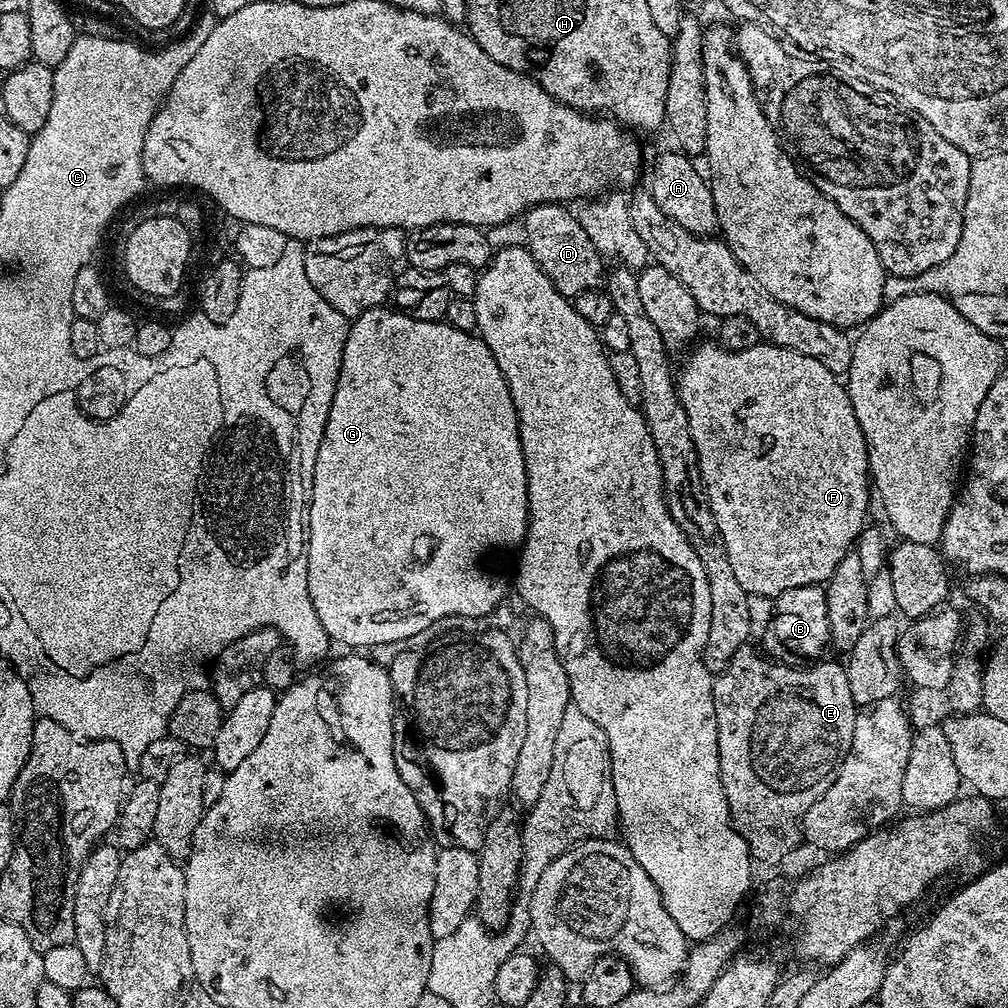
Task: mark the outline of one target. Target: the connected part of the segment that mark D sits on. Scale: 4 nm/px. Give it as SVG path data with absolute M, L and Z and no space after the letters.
M536 204L524 213L528 253L538 266L554 282L556 289L569 298L582 294L582 290L600 288L606 280L605 257L590 242L586 230L582 230L580 217L571 207L564 204Z

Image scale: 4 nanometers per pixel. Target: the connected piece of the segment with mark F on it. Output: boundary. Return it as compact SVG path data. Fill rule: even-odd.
M719 342L699 344L697 343L687 353L688 361L681 368L679 365L676 389L686 410L686 418L690 422L690 438L698 454L698 466L702 474L706 498L710 502L714 522L718 522L718 534L722 534L722 542L726 546L726 558L730 558L734 578L738 578L742 590L746 590L749 596L769 598L781 596L786 590L794 590L794 586L823 585L830 578L830 574L834 574L834 566L838 566L838 562L842 562L842 558L853 551L869 519L868 443L862 434L862 426L858 426L858 418L854 414L854 406L850 402L847 387L842 383L841 377L826 370L826 366L818 362L818 358L798 354L798 350L779 348L777 344L767 342L761 342L750 350L737 352L726 350Z

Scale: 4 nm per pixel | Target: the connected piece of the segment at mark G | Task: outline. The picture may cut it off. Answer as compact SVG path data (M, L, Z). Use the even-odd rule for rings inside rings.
M381 306L381 307L378 307L378 308L371 308L371 309L370 309L370 310L366 310L366 311L365 311L365 312L364 312L364 313L363 313L363 314L362 314L362 315L361 315L361 316L357 316L357 317L355 317L355 319L353 319L353 320L352 320L352 321L351 321L351 323L349 323L349 325L348 325L348 337L347 337L347 338L346 338L346 346L345 346L345 347L344 347L344 349L343 349L343 350L342 350L342 366L341 366L341 367L340 367L340 373L339 373L339 374L338 374L338 386L337 386L337 387L336 387L336 389L335 389L335 390L334 390L334 402L333 402L333 403L332 403L332 405L331 405L331 406L330 406L330 414L329 414L329 415L328 415L328 417L327 417L327 418L326 418L326 430L325 430L325 431L324 431L324 433L323 433L323 434L322 434L322 442L321 442L321 443L320 443L320 445L319 445L319 446L318 446L318 458L317 458L317 459L316 459L316 461L315 461L315 462L314 462L314 478L313 478L313 479L312 479L312 500L311 500L311 501L310 501L310 503L309 503L309 504L308 504L308 589L309 589L309 590L310 590L310 602L314 602L314 614L318 614L318 622L322 622L322 626L323 626L323 627L324 627L324 629L325 629L325 630L326 630L326 634L327 634L327 635L328 635L328 639L329 639L329 641L332 641L332 642L335 642L335 643L336 643L336 640L337 640L337 642L338 642L338 643L340 643L340 644L345 644L345 646L346 646L346 647L348 647L348 648L345 648L345 649L348 649L348 650L371 650L371 649L372 649L372 648L373 648L373 647L374 647L374 646L378 646L378 645L379 645L379 644L385 644L385 643L386 643L386 642L398 642L398 641L399 641L399 640L403 640L403 641L405 641L405 642L408 642L408 641L411 641L411 640L410 640L410 638L411 638L411 636L416 636L416 635L418 635L418 634L419 634L419 632L424 632L424 631L426 631L426 630L427 630L427 628L428 628L428 627L430 627L430 626L431 626L431 624L436 624L436 623L438 623L438 622L439 622L439 620L444 620L444 619L446 619L446 618L447 618L447 616L484 616L484 618L488 618L488 617L491 617L491 615L492 615L492 613L493 613L493 612L495 612L495 611L496 611L496 609L497 609L497 608L499 608L499 607L500 607L500 605L501 605L501 604L503 604L503 603L505 603L505 600L506 600L506 597L507 597L507 596L504 596L504 595L506 595L506 594L507 594L507 592L510 592L510 561L511 561L511 560L512 560L512 559L513 559L513 557L515 557L515 556L516 556L516 555L517 555L517 553L519 553L519 551L520 551L520 549L521 549L521 547L522 547L522 545L523 545L523 542L524 542L524 535L526 535L526 534L527 534L527 532L528 532L528 479L527 479L527 478L526 478L526 462L525 462L525 461L524 461L524 455L523 455L523 454L522 454L522 442L521 442L521 441L520 441L520 427L519 427L519 426L518 426L518 414L517 414L517 413L516 413L516 407L515 407L515 406L514 406L514 402L513 402L513 401L512 401L512 399L511 399L511 398L510 398L510 386L506 386L506 378L505 378L505 377L504 377L504 375L503 375L503 374L502 374L502 370L498 370L498 362L494 362L494 354L490 354L490 346L486 346L486 342L485 342L485 341L484 341L484 340L482 340L482 339L480 339L480 337L479 337L479 335L476 335L476 334L473 334L473 333L470 333L470 332L463 332L463 331L462 331L462 330L458 330L458 329L457 329L457 328L455 328L455 327L454 327L454 326L450 326L450 325L449 325L449 324L447 324L447 323L446 323L446 322L441 322L441 321L439 321L439 320L419 320L419 319L418 319L418 318L410 318L410 317L409 317L409 316L407 316L407 314L405 314L405 313L404 313L404 312L397 312L397 311L396 311L396 309L395 309L395 307L392 307L392 306Z

